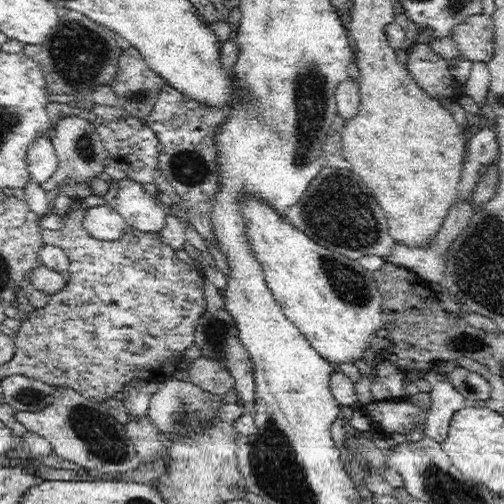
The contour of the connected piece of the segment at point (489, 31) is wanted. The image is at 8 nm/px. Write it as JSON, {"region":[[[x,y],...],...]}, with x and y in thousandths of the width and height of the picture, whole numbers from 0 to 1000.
{"region":[[[962,26],[937,28],[917,48],[901,52],[895,71],[909,87],[923,119],[968,123],[982,107],[978,32]]]}

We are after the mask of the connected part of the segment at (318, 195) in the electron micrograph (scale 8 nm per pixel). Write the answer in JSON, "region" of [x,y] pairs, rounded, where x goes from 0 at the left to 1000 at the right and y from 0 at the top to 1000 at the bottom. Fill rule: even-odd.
{"region":[[[643,331],[619,355],[607,383],[563,421],[565,435],[615,476],[663,502],[710,516],[724,504],[766,514],[786,478],[772,462],[766,427],[742,385],[702,341]]]}

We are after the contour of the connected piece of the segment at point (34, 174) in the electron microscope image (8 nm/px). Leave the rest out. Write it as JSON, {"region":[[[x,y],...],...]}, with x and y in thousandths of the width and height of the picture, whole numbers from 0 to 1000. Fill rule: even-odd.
{"region":[[[91,266],[67,274],[63,290],[54,298],[54,335],[58,351],[81,369],[99,357],[115,329],[115,312],[101,274]]]}

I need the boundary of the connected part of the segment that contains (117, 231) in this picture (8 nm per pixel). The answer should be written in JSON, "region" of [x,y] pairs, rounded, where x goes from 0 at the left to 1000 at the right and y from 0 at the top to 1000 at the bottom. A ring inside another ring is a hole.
{"region":[[[214,405],[173,415],[165,446],[187,472],[204,478],[234,476],[260,454],[246,431]]]}

